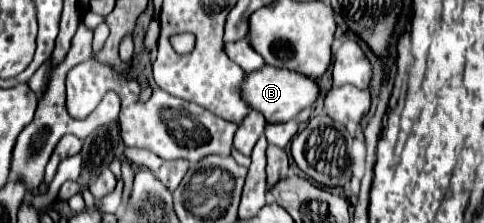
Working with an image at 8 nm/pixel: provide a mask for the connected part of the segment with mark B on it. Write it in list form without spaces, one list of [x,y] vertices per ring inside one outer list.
[[[265,65],[263,69],[257,69],[255,73],[245,75],[245,79],[241,83],[241,93],[243,93],[243,99],[247,99],[247,105],[251,105],[251,109],[259,111],[267,119],[267,123],[283,123],[283,121],[295,119],[295,115],[301,109],[311,107],[319,95],[319,87],[313,79],[309,79],[301,73]]]

